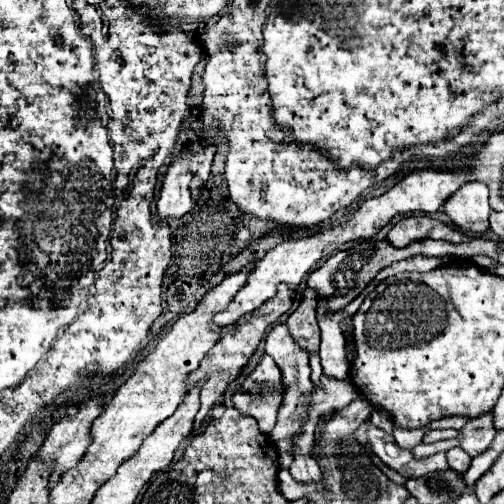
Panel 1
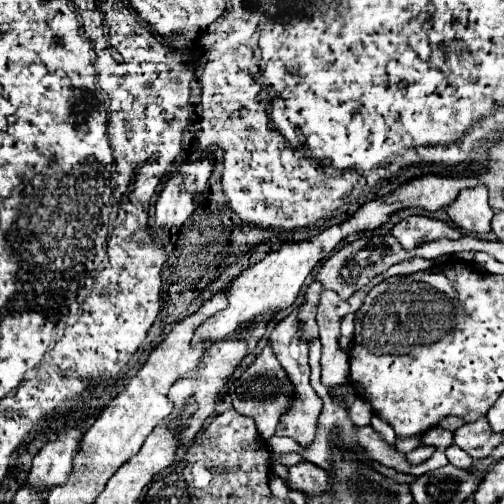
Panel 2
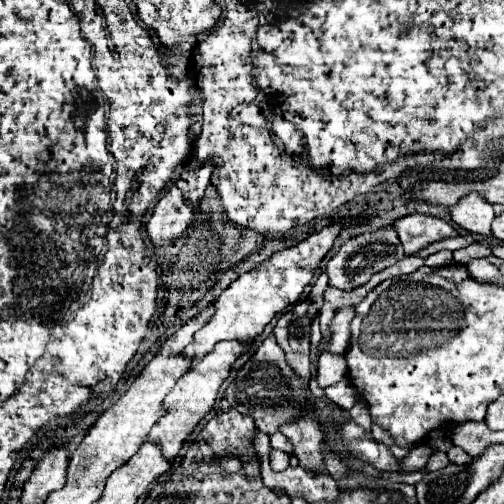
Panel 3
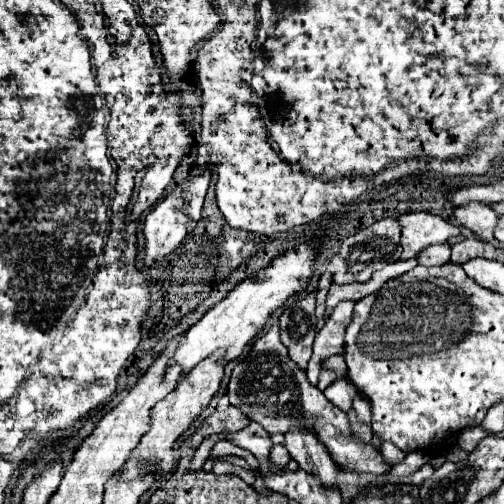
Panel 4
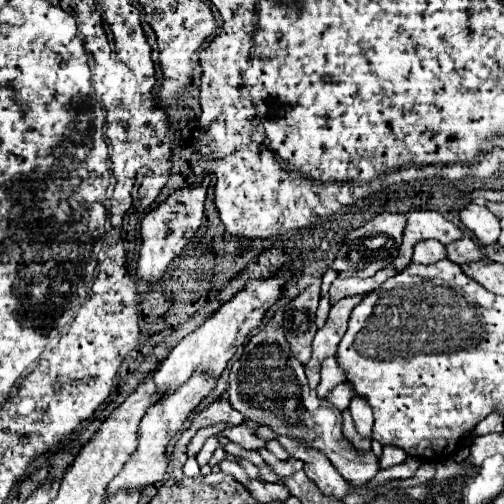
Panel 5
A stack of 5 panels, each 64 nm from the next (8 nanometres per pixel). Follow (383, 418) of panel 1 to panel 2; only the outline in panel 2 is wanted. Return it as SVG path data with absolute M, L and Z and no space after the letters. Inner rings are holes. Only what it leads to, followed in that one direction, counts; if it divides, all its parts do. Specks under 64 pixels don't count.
M374 416L372 418L372 428L388 442L388 444L394 444L396 442L396 434L394 434L394 430L384 422L384 420L380 420L378 416Z

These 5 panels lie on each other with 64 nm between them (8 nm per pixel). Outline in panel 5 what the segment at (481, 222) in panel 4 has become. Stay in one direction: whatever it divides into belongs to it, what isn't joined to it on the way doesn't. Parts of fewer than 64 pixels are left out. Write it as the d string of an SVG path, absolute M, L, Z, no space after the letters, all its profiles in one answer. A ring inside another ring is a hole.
M468 204L462 212L460 212L460 220L462 224L474 232L474 236L480 240L482 246L490 246L496 244L498 236L500 236L500 220L482 204Z

